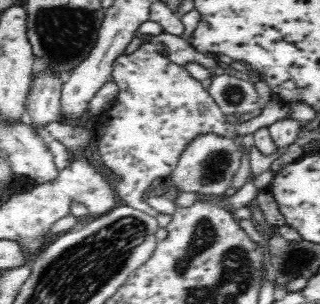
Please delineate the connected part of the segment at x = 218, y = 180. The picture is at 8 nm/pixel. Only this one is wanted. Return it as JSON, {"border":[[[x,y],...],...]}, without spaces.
{"border":[[[203,134],[195,138],[189,148],[181,154],[175,172],[170,179],[174,184],[174,196],[185,192],[198,193],[200,197],[217,197],[227,194],[231,186],[231,180],[241,164],[241,149],[237,141],[216,134]]]}

